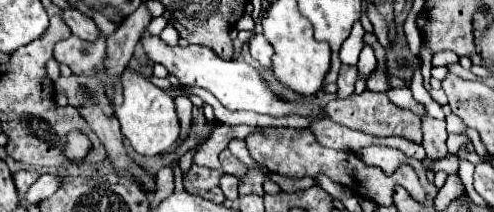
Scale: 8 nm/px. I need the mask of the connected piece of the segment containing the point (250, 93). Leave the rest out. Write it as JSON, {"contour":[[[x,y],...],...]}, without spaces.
{"contour":[[[144,30],[142,38],[140,38],[146,56],[152,62],[158,62],[162,66],[168,68],[170,74],[174,74],[180,84],[192,84],[192,86],[200,86],[208,92],[212,92],[222,106],[226,106],[228,110],[254,110],[260,114],[270,114],[270,116],[286,116],[286,114],[318,114],[322,112],[316,106],[296,106],[296,104],[288,104],[284,100],[280,100],[278,96],[274,96],[274,92],[268,88],[268,84],[260,78],[260,74],[246,62],[242,60],[222,60],[220,56],[216,56],[210,48],[204,46],[168,46],[160,40],[160,36],[152,36],[148,30]]]}

